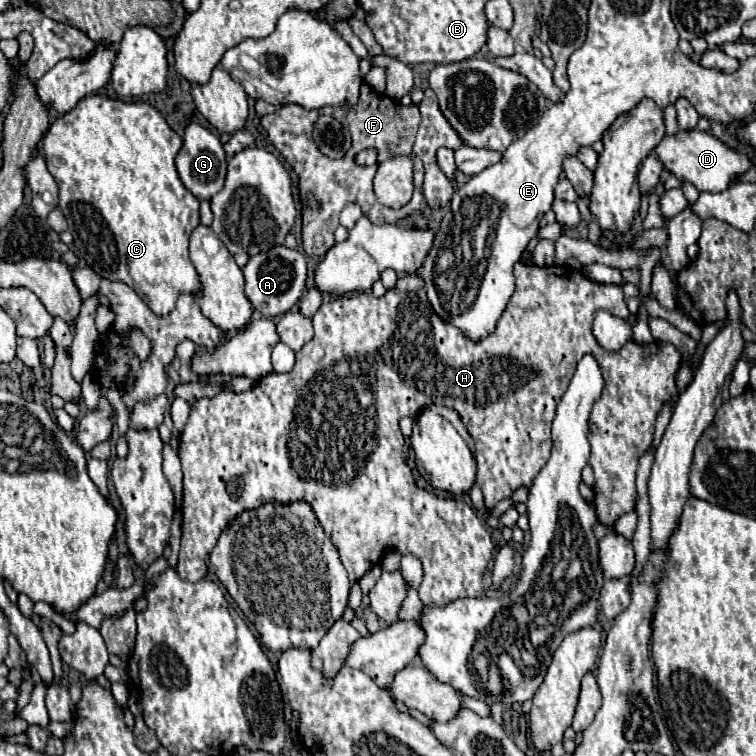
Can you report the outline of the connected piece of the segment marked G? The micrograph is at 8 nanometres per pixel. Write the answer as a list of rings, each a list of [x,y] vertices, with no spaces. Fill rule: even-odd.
[[[190,124],[184,130],[182,148],[176,156],[176,168],[184,186],[198,200],[210,200],[216,192],[220,192],[220,188],[224,186],[224,176],[226,176],[226,154],[224,154],[220,138],[200,124]]]

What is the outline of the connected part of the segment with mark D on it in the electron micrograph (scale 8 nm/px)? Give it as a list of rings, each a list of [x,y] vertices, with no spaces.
[[[696,128],[664,136],[660,144],[654,148],[654,154],[670,174],[674,174],[682,182],[694,184],[698,192],[722,192],[724,188],[730,186],[730,180],[734,176],[740,176],[744,170],[752,166],[750,156],[746,154],[742,156],[740,152],[730,150],[718,138],[710,136],[708,132],[700,132]]]

